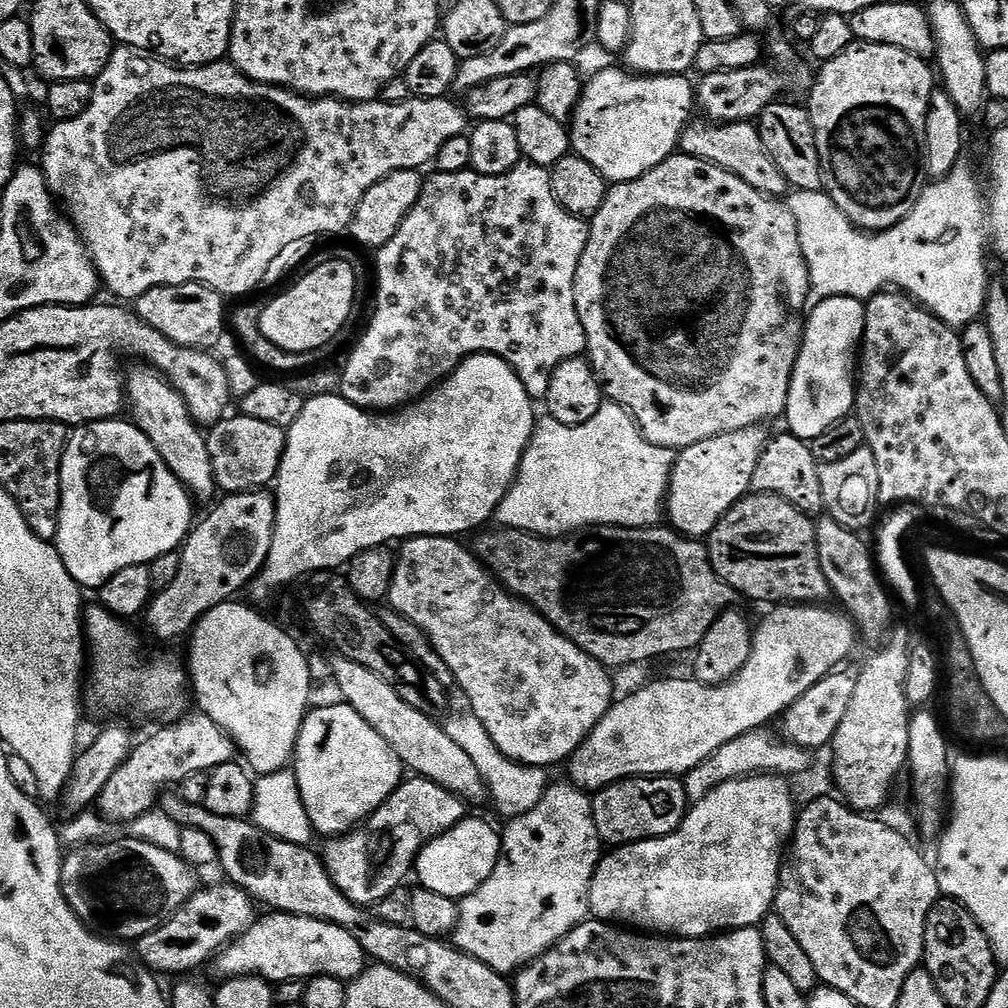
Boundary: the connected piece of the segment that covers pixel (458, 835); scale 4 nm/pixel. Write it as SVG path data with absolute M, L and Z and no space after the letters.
M466 818L458 822L458 826L434 838L418 854L414 876L420 879L419 887L434 890L434 894L442 894L457 902L474 894L474 890L494 874L494 866L498 866L501 839L501 833L495 832L484 820Z

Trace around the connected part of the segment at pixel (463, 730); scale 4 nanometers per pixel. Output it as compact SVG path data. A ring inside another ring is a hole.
M474 715L452 716L448 721L443 721L442 727L446 734L450 734L450 738L454 738L454 742L458 742L458 746L462 746L466 754L470 754L474 766L478 766L478 774L482 774L486 782L491 803L496 803L497 810L504 818L521 816L534 810L534 806L538 806L550 783L549 773L545 769L530 768L526 764L518 763L517 760L506 758L506 754L502 754L498 746L494 746L490 734L486 734L486 726L482 726L482 722L478 722Z

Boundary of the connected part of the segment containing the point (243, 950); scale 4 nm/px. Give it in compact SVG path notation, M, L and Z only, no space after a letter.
M275 910L264 915L257 918L238 939L233 940L215 957L214 965L221 972L221 977L261 976L269 982L307 982L313 976L329 976L351 982L364 972L366 957L362 946L358 946L355 938L346 934L342 926Z

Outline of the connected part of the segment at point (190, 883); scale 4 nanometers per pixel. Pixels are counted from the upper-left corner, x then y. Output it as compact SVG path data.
M127 839L73 847L72 853L65 855L60 871L64 897L76 917L93 932L117 942L135 942L150 934L150 930L158 930L198 890L197 869L187 864L183 855L167 852L145 840Z

